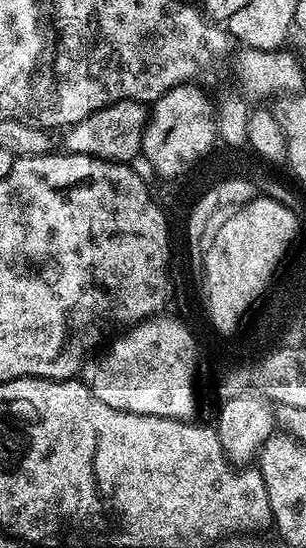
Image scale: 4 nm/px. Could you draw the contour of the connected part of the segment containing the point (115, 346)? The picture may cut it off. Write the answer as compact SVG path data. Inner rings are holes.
M156 315L140 325L134 325L116 336L98 356L88 360L81 373L84 378L91 377L87 378L87 383L97 399L115 410L133 414L179 420L188 420L194 416L193 384L196 384L197 377L191 373L191 336L180 318L178 321L175 317L167 316Z

